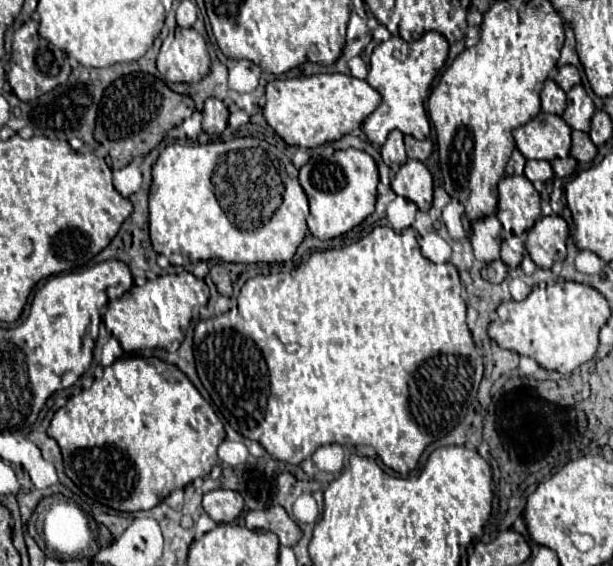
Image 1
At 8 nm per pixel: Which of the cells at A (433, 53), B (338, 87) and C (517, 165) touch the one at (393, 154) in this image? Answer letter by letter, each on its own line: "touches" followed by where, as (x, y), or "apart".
A: touches (388, 135)
B: apart
C: apart

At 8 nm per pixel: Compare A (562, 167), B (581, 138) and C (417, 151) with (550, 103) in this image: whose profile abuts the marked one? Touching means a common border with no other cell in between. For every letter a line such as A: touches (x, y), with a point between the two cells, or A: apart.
A: apart
B: apart
C: apart

